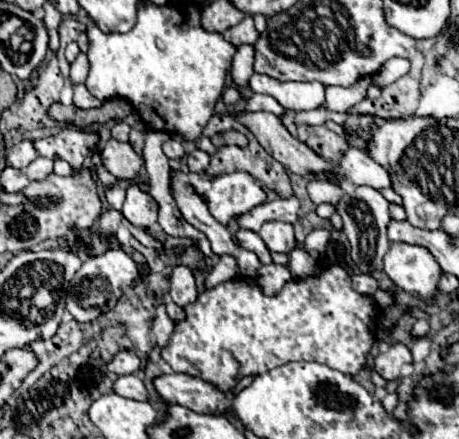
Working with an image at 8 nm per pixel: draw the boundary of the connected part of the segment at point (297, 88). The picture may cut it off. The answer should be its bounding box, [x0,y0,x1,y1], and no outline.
[248,73,324,111]

